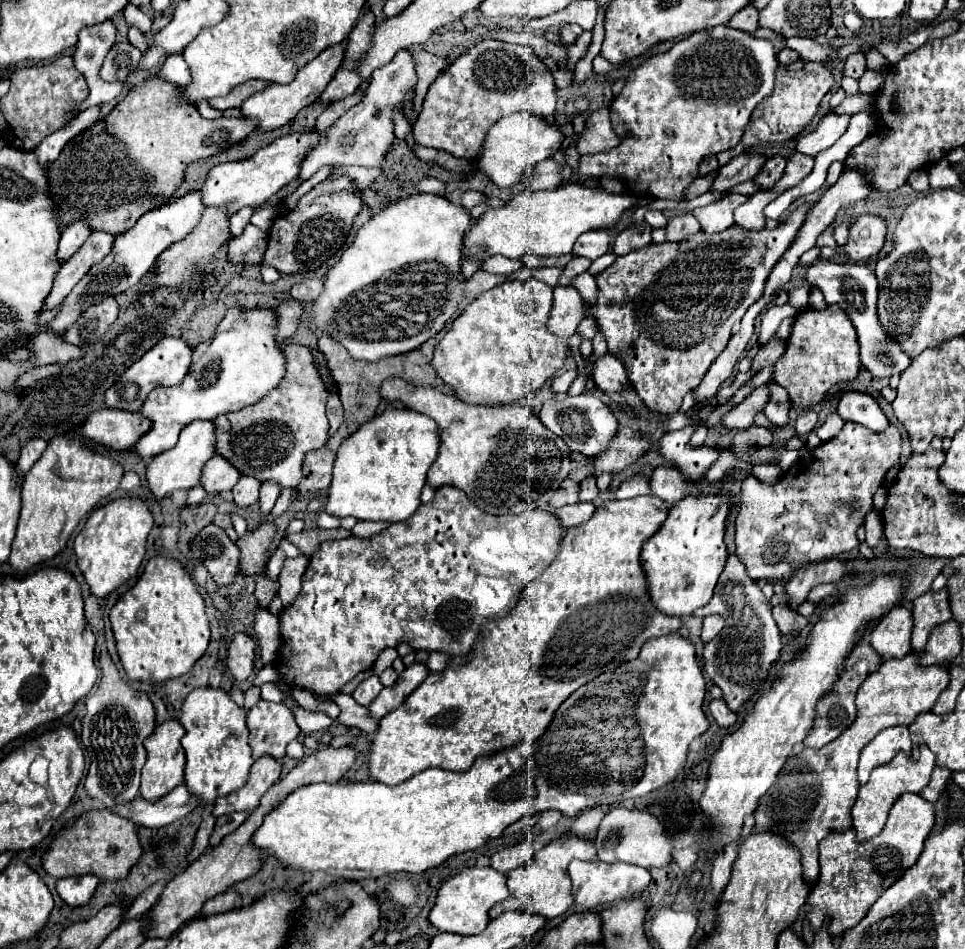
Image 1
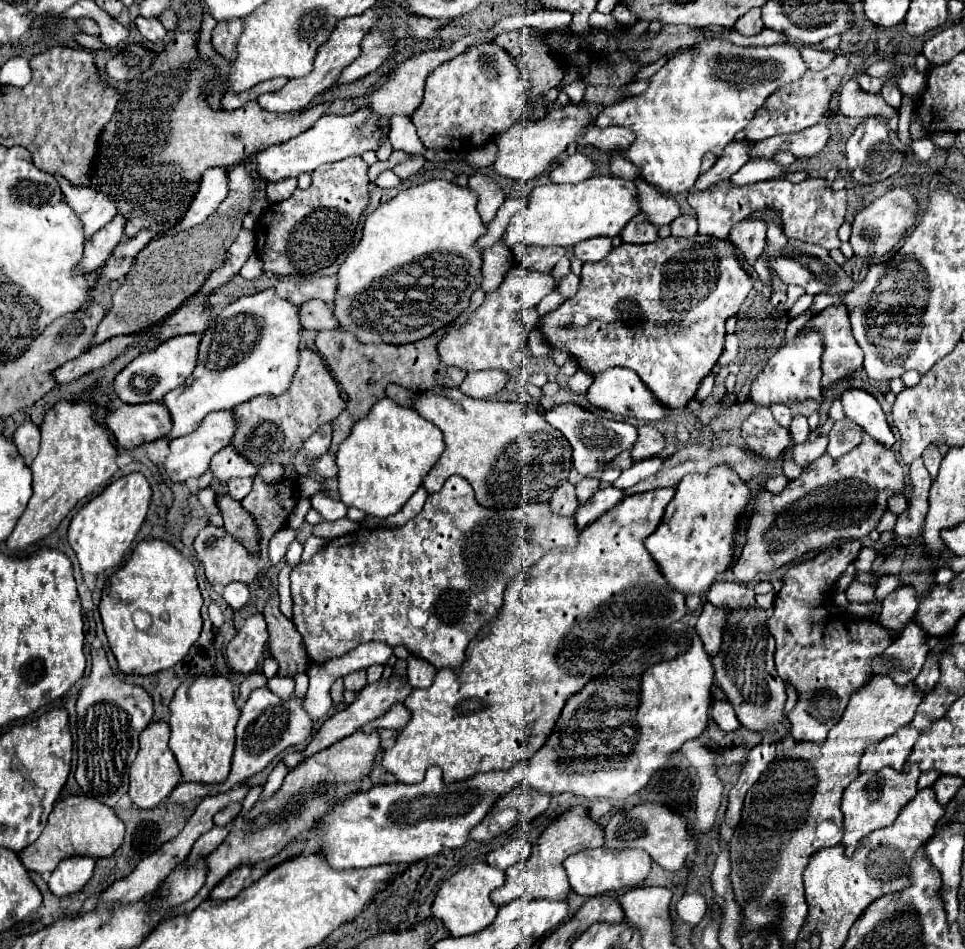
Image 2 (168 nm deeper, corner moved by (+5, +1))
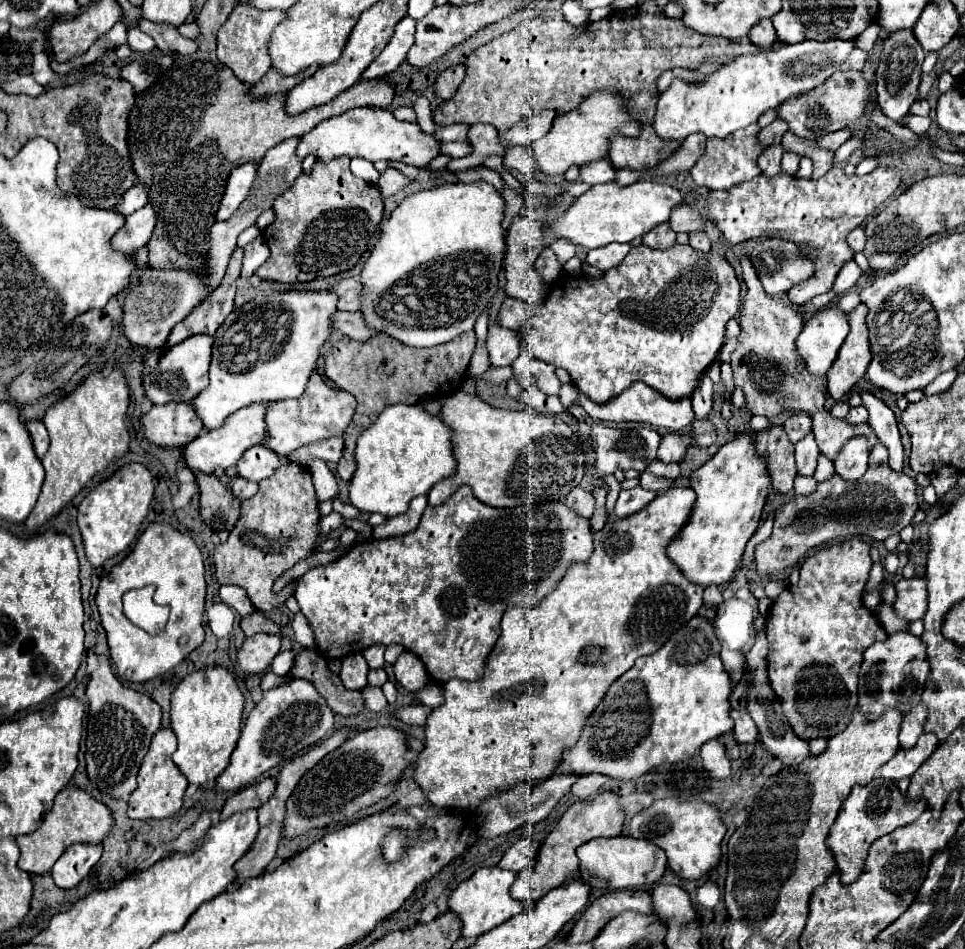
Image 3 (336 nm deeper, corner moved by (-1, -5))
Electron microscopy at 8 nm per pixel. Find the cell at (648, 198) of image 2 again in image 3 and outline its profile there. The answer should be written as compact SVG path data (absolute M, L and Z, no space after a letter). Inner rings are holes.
M682 204L676 210L672 210L670 216L670 228L674 232L702 232L706 226L706 216L694 210L690 204Z

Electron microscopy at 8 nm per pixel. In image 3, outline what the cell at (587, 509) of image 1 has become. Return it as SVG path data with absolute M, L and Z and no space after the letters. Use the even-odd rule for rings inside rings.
M636 486L636 488L630 488L630 490L620 490L620 496L618 496L618 502L616 502L616 508L614 508L614 516L626 518L626 516L642 510L656 496L658 496L658 492L644 490L642 486Z

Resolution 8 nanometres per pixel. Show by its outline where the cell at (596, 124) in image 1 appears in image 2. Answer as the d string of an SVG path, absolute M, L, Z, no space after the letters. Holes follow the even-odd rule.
M590 124L584 132L584 142L602 150L602 152L610 152L616 148L628 148L634 142L634 134L630 130L624 128L598 128L594 124Z

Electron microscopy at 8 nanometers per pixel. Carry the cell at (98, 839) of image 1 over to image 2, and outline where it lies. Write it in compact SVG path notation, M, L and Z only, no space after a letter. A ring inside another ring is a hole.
M70 796L58 800L48 818L48 824L40 838L26 846L18 856L28 870L38 874L50 874L64 860L76 854L90 858L110 858L124 842L124 822L106 804L100 804L88 796Z

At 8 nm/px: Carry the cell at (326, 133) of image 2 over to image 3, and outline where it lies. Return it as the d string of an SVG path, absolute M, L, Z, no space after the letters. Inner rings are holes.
M354 108L340 116L320 122L314 130L302 136L298 144L298 156L304 160L308 154L316 154L316 160L330 162L338 156L360 156L370 162L376 160L400 160L416 168L428 168L428 164L440 156L440 140L434 134L422 132L418 124L400 122L390 110L382 108Z

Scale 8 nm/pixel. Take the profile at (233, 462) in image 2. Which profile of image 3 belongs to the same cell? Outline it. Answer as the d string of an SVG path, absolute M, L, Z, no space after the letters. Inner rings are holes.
M252 446L250 450L246 450L246 454L238 460L238 476L252 480L252 482L260 482L264 478L270 478L278 464L282 464L284 458L278 456L274 450L270 450L268 446Z

